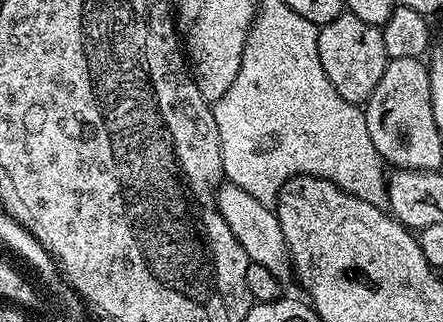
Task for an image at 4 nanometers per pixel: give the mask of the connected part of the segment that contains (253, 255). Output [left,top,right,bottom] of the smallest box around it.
[215,181,295,284]

